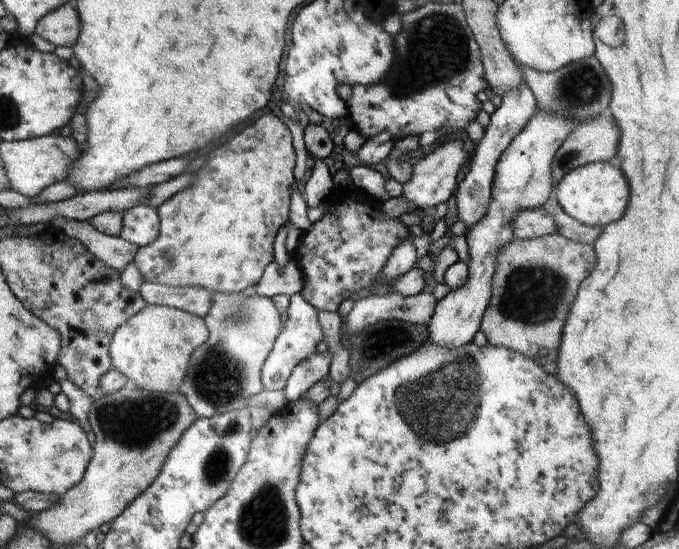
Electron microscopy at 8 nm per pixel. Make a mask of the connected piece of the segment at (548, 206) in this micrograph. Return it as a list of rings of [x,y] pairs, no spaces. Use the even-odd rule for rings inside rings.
[[[549,199],[542,204],[542,208],[554,218],[556,222],[556,232],[568,240],[581,244],[593,246],[598,236],[602,233],[603,228],[600,226],[589,226],[576,222],[572,216],[568,216],[562,206],[556,199]]]

